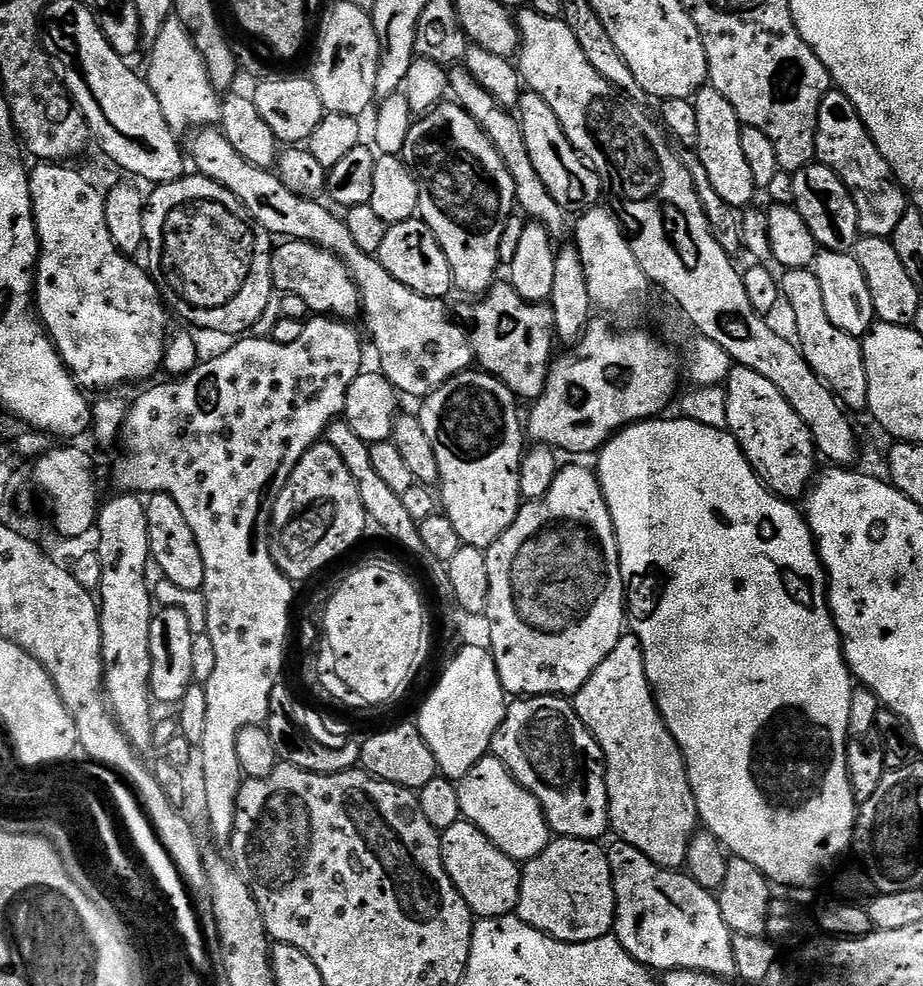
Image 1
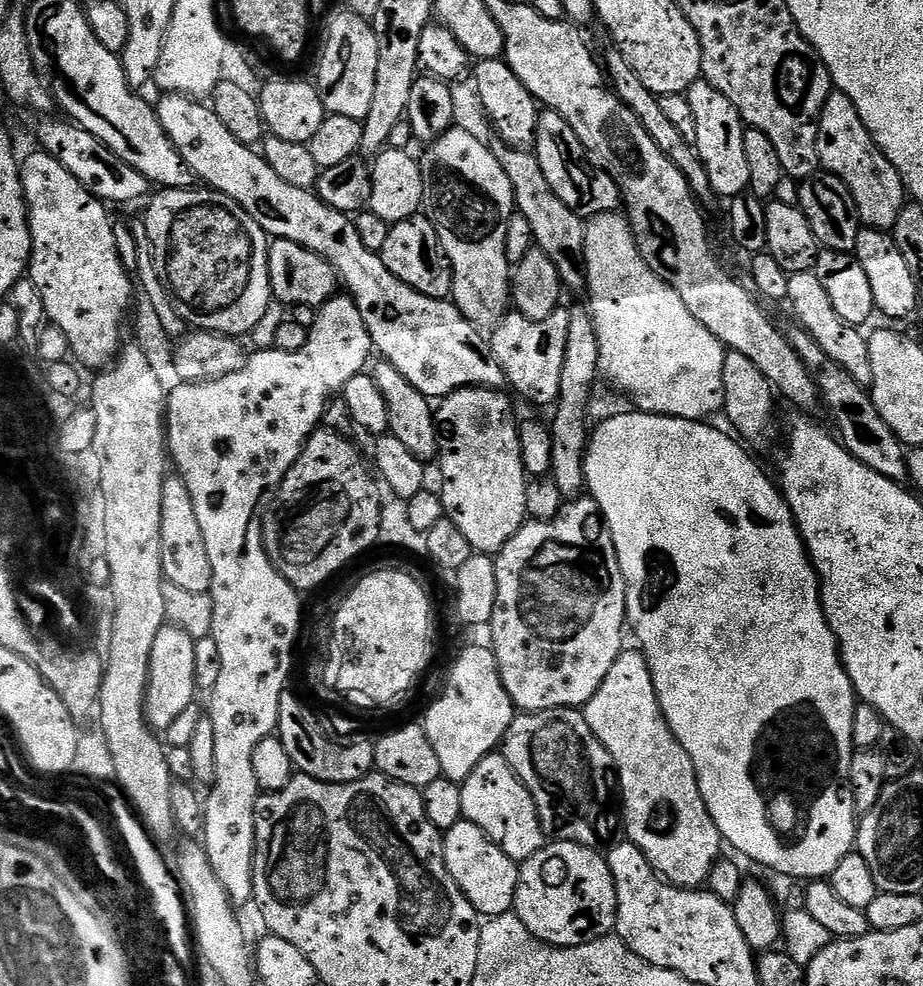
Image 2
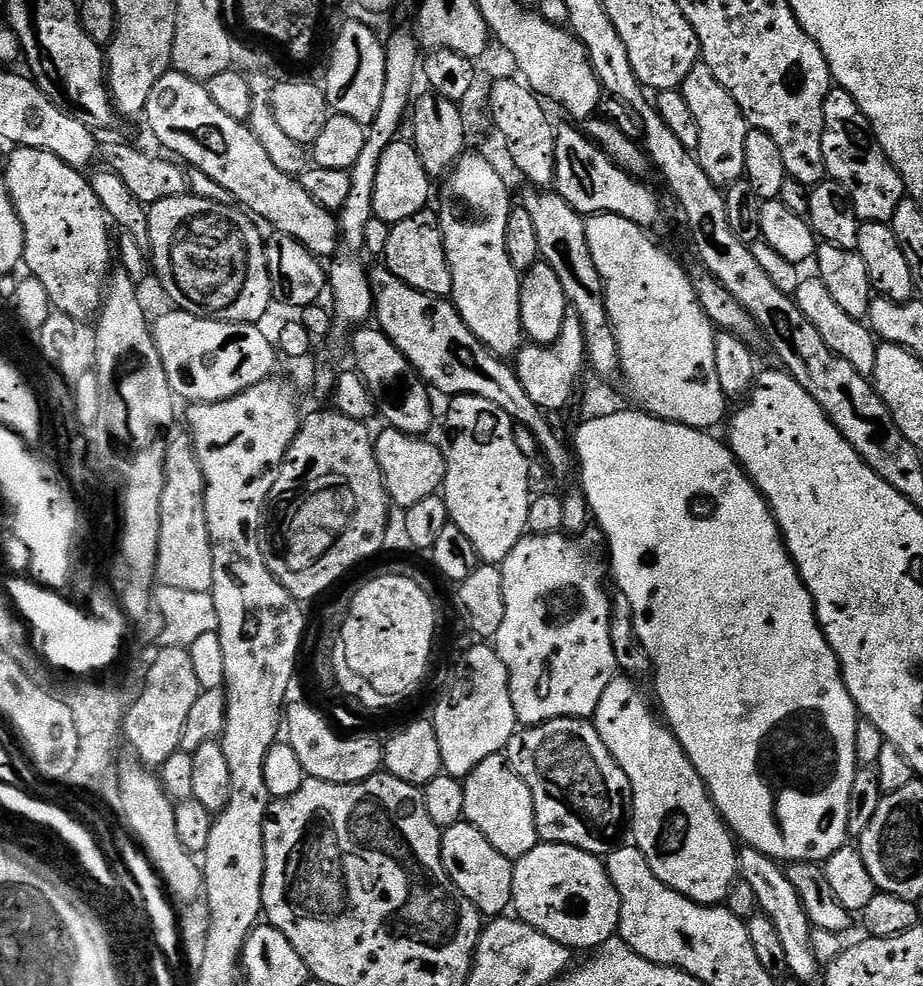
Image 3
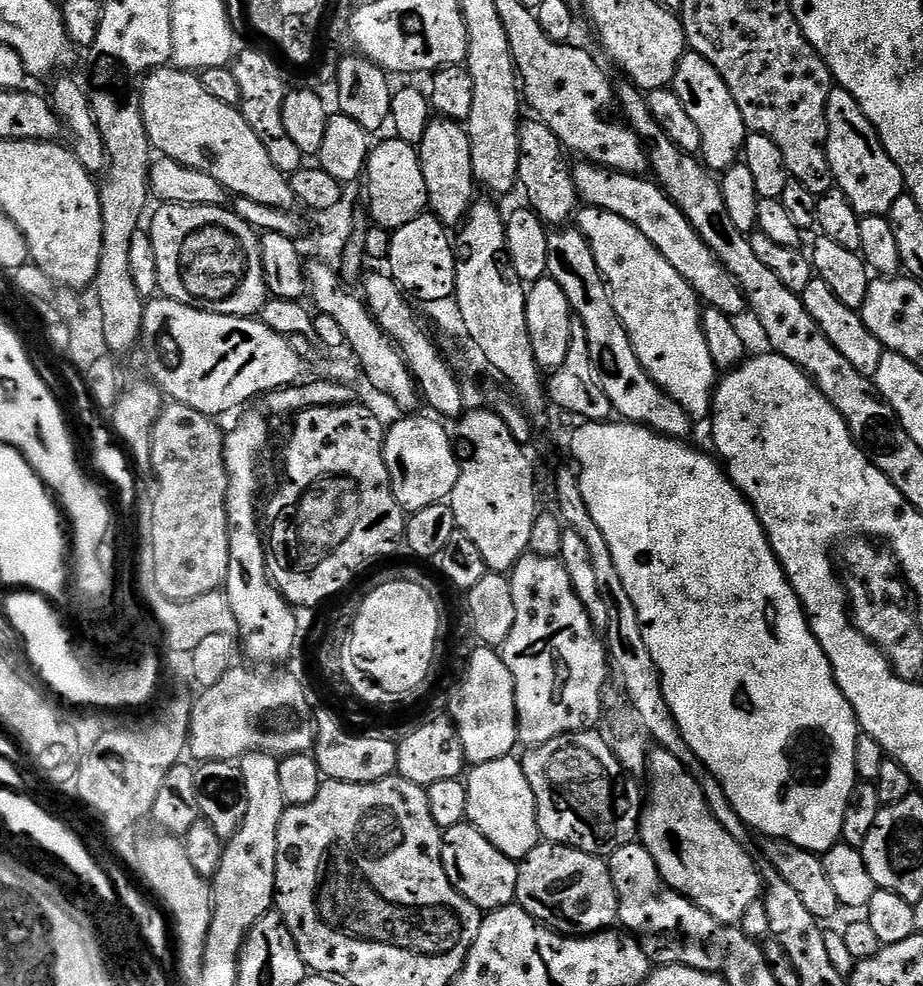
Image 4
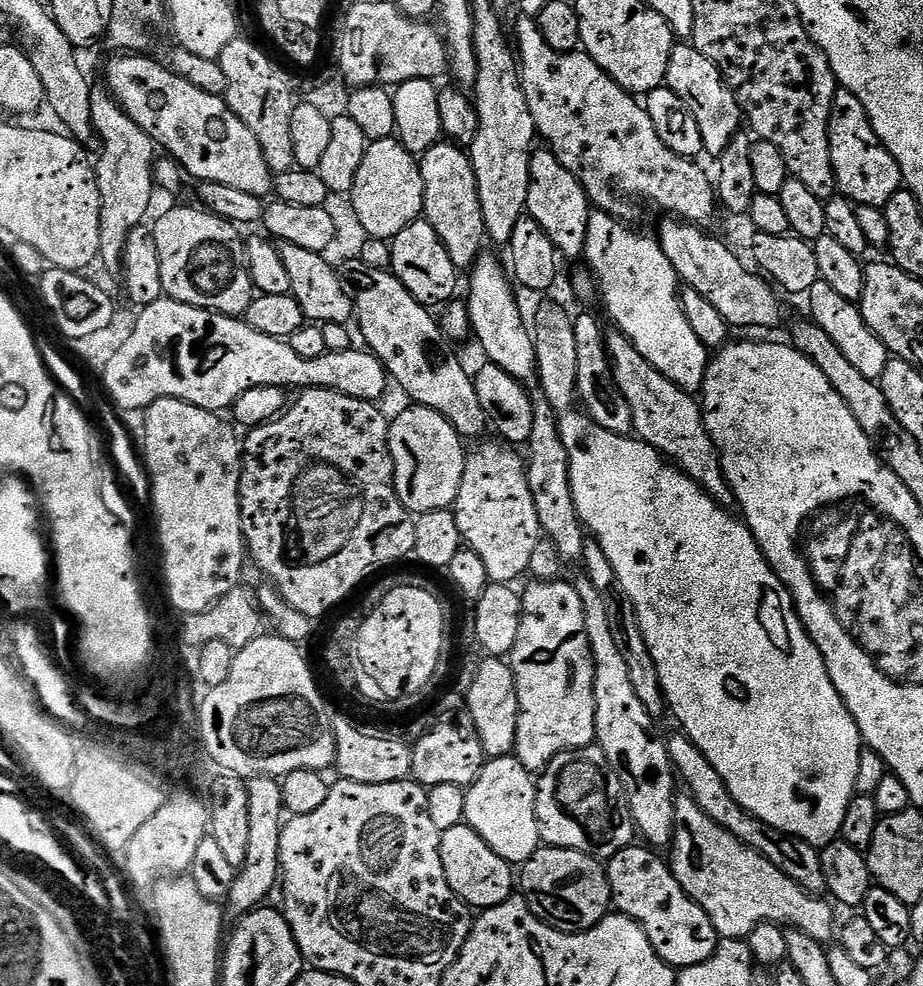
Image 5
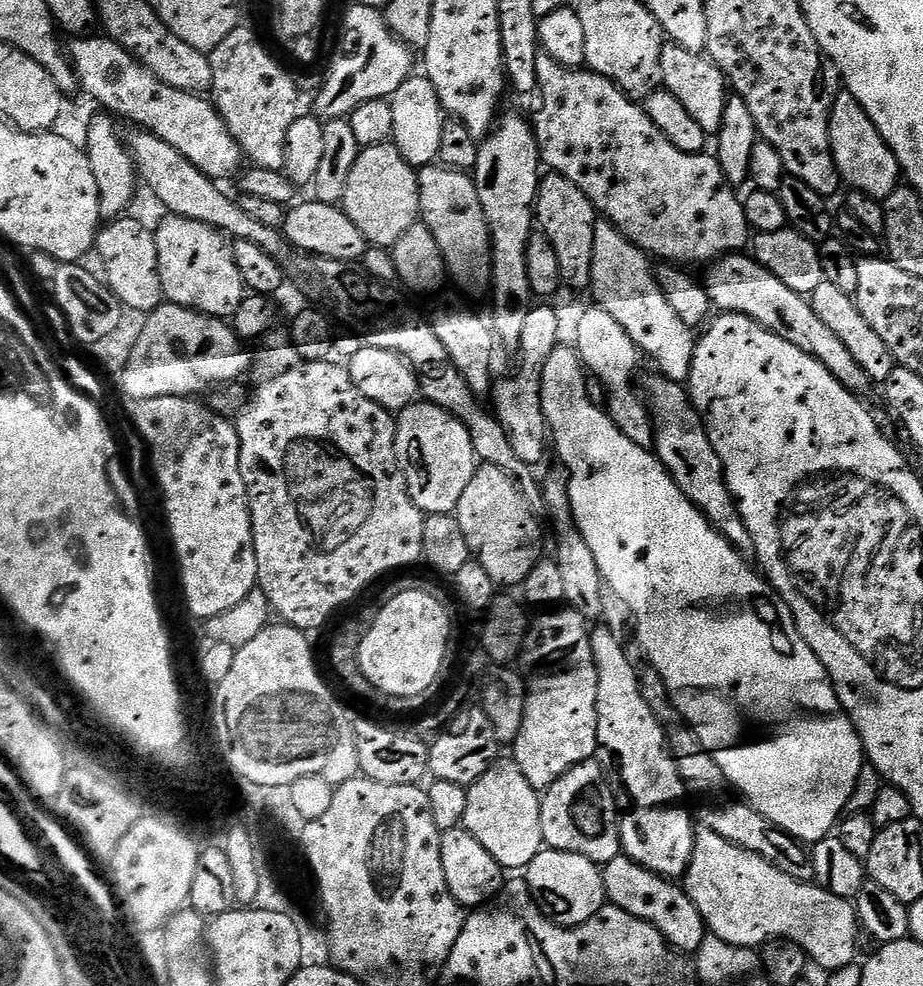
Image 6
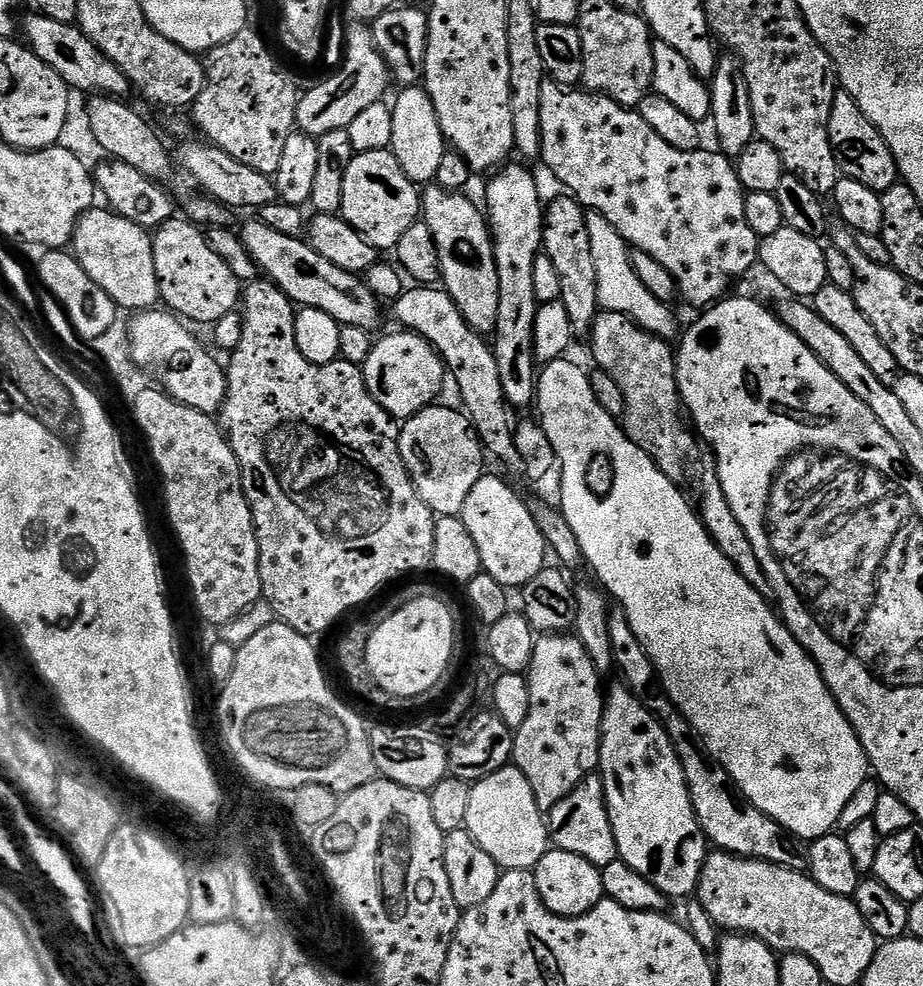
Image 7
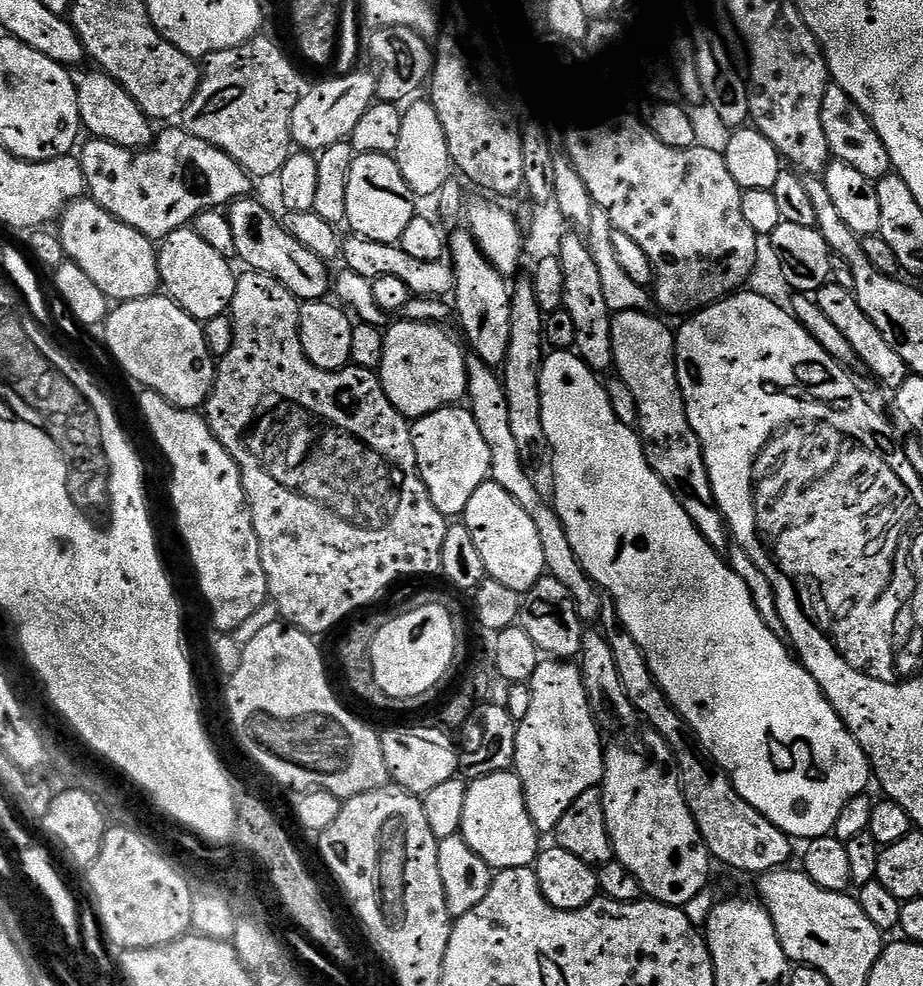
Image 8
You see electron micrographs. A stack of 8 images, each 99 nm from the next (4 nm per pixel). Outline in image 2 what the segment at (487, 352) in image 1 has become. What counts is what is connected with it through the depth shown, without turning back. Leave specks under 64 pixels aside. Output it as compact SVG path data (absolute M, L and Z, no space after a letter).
M561 306L545 320L531 320L512 310L491 329L490 347L502 366L507 387L525 396L532 404L555 405L560 397L562 358L566 356L566 330L570 330L569 309Z

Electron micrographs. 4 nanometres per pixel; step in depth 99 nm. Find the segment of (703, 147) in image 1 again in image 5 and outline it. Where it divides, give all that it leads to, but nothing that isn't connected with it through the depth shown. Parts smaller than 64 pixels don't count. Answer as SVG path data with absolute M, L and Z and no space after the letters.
M677 43L670 54L666 87L674 90L674 94L678 94L678 98L682 98L682 102L690 106L690 114L694 114L698 126L702 129L705 153L709 157L712 155L712 158L719 158L726 150L726 146L730 146L732 139L741 131L742 113L740 103L736 101L732 89L724 81L718 66L714 66L714 62L710 62L706 54L693 48L691 43Z

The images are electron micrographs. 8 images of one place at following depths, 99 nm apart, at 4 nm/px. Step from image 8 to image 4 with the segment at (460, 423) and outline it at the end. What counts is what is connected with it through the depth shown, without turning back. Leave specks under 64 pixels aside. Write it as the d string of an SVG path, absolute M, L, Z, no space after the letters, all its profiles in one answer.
M408 414L384 434L384 461L390 474L390 486L398 506L411 514L426 510L426 506L443 504L449 499L458 482L460 461L454 447L453 437L431 415Z

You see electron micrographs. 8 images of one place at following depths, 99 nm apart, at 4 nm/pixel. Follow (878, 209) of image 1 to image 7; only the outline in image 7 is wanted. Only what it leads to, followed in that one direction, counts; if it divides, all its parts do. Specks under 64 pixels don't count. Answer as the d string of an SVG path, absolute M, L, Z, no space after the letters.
M837 91L830 110L828 133L830 146L834 150L834 158L838 162L841 173L847 179L862 182L862 186L870 186L870 190L881 194L890 186L897 184L896 163L882 134L870 122L870 118L862 114L858 102L854 102L849 92Z

